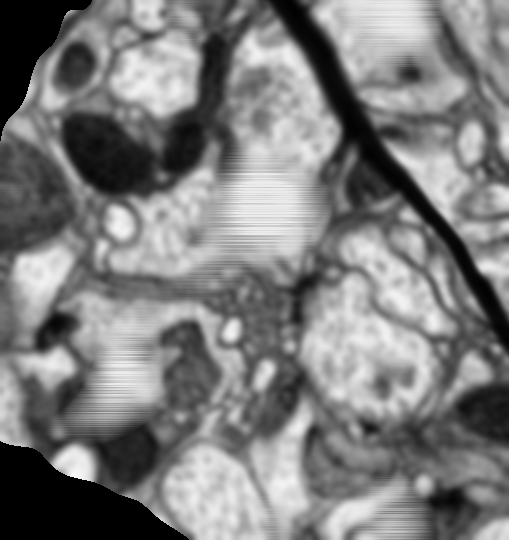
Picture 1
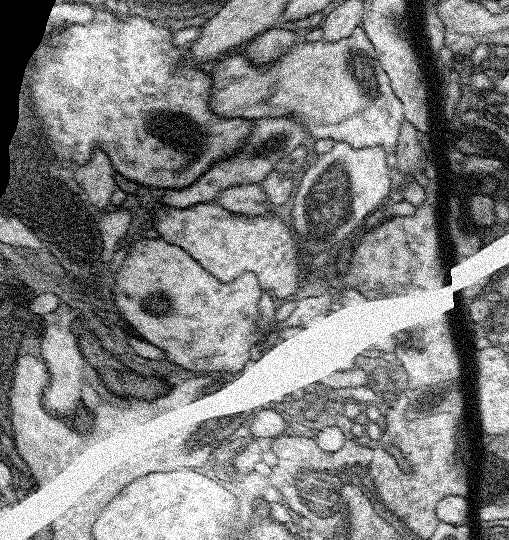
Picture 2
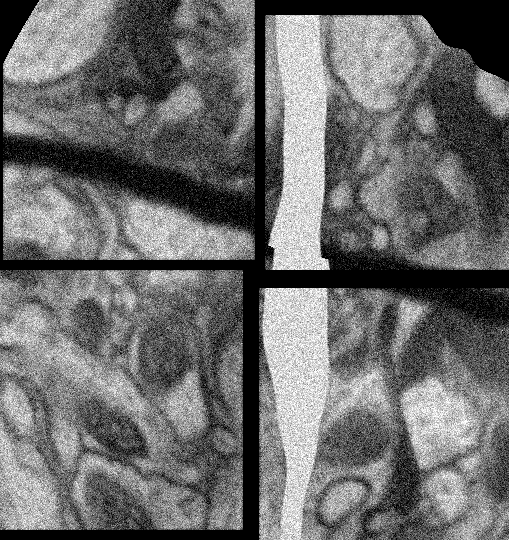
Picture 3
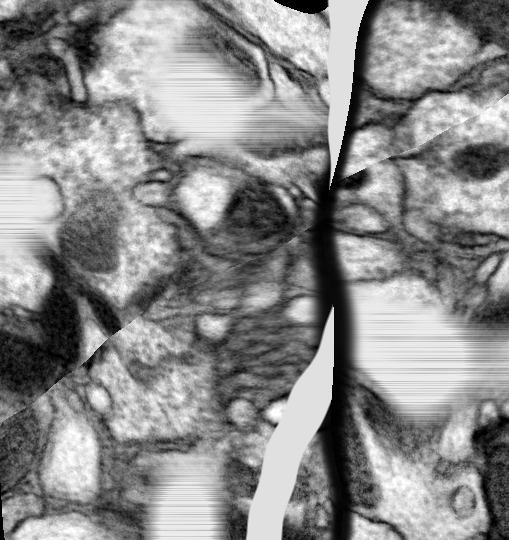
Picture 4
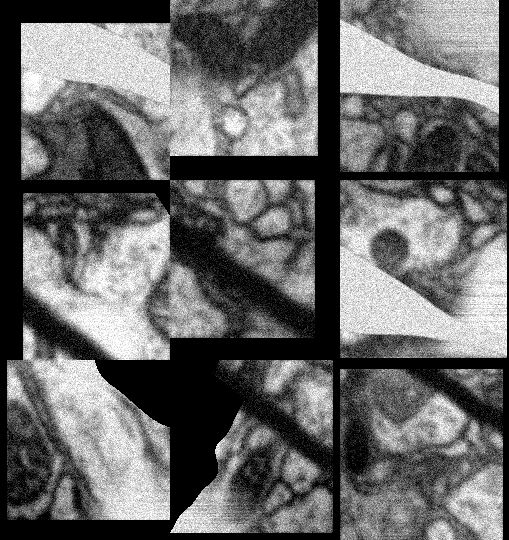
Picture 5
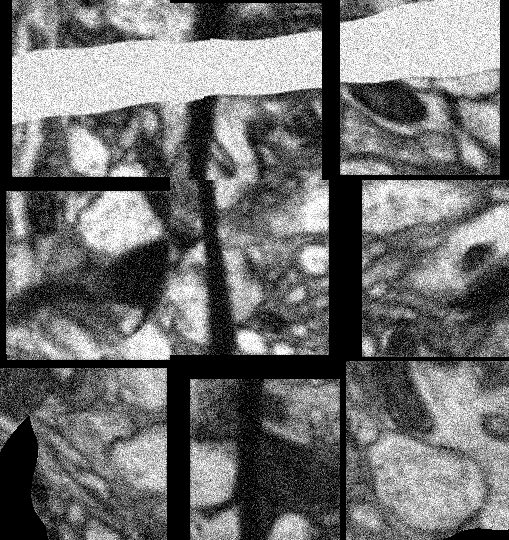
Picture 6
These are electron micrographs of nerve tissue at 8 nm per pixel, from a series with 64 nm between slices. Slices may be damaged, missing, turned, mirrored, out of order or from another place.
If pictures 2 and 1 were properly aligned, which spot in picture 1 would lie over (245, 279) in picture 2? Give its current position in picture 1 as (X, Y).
(359, 280)

